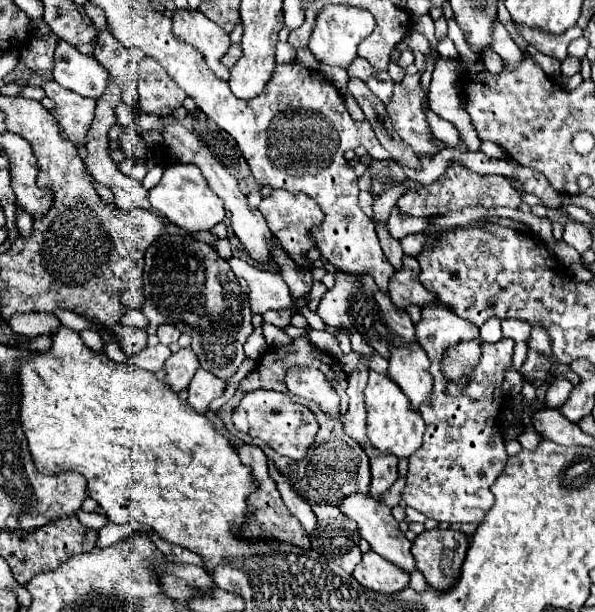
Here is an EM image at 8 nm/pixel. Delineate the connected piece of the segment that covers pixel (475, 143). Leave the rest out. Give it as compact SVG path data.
M444 57L438 59L436 69L432 73L430 95L428 95L430 109L438 117L450 121L458 129L468 151L480 151L482 141L470 121L470 115L464 111L462 101L460 101L462 71L458 67L462 67L460 61L452 61L452 59L444 59Z

